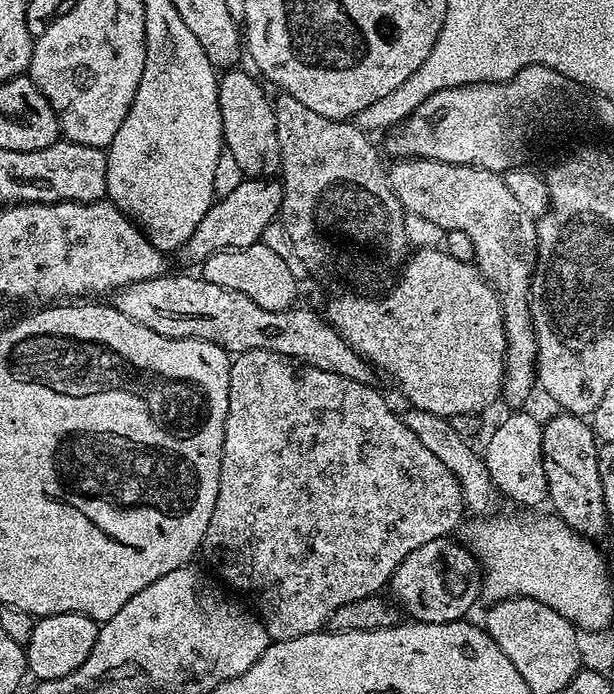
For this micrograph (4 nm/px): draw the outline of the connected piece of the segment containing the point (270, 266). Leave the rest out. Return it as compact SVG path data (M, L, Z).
M267 242L215 252L202 261L202 268L204 268L203 279L214 282L214 286L246 294L246 298L250 298L250 302L258 302L262 310L286 310L297 303L298 282L294 274L290 274L290 266L286 266L281 256L270 250Z

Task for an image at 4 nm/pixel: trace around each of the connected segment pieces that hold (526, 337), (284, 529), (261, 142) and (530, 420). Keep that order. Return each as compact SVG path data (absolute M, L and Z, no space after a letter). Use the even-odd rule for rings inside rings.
M400 158L395 161L396 164L387 169L388 185L394 190L394 194L398 198L401 208L410 214L419 214L420 217L434 222L435 225L444 228L445 232L450 230L462 230L462 234L466 234L466 238L470 238L470 242L474 242L475 265L480 269L480 275L484 277L484 281L496 292L496 298L500 304L500 314L504 323L504 382L502 385L502 400L509 404L509 409L516 410L528 400L528 395L532 392L532 384L537 383L536 378L536 335L532 329L532 319L530 318L530 308L528 306L528 291L530 290L530 282L532 281L532 269L536 266L536 228L533 217L528 216L522 206L518 206L514 194L510 194L510 190L506 190L506 182L503 175L499 172L491 172L490 170L482 170L474 166L466 166L465 164L451 164L450 162L438 162L437 160L421 160L419 158Z
M246 350L231 357L218 498L214 502L214 514L210 514L210 526L206 526L204 541L200 543L200 552L205 562L217 572L215 575L233 593L241 592L252 599L251 607L264 623L269 641L289 640L321 631L338 606L377 595L380 587L389 583L406 554L418 550L418 546L426 546L426 542L451 537L452 531L461 527L460 519L466 516L464 499L454 474L450 474L450 470L446 470L446 466L442 466L442 462L438 462L438 458L434 458L434 454L418 442L416 435L404 425L403 419L392 413L391 406L372 387L371 383L363 384L345 376L330 374L270 350Z
M228 70L219 77L216 93L222 114L224 148L227 155L238 162L238 170L248 178L268 178L279 169L278 126L273 101L260 89L261 81L255 75Z
M516 410L508 416L492 433L488 436L488 445L482 448L484 457L484 465L492 479L492 485L495 486L497 493L501 497L504 496L508 500L513 500L514 503L520 504L521 509L536 510L543 505L548 498L548 487L546 486L545 471L542 470L542 434L540 433L542 424L538 419L535 420L530 413L524 412L528 410Z

